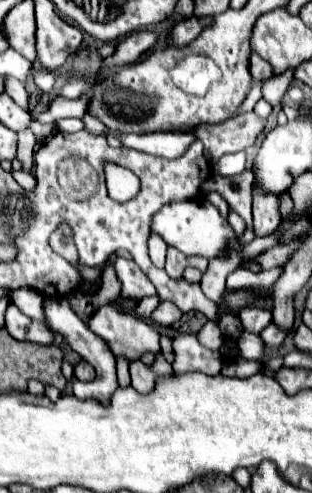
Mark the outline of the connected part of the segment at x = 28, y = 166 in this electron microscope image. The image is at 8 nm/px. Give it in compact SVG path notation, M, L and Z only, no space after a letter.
M31 130L19 132L19 146L17 146L17 160L23 164L23 172L33 170L33 148L35 148L35 136Z

